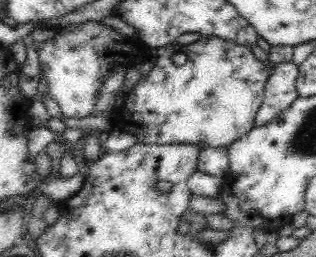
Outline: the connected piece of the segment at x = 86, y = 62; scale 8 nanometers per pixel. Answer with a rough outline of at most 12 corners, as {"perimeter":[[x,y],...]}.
{"perimeter":[[92,25],[35,42],[47,94],[64,117],[88,117],[110,65]]}

